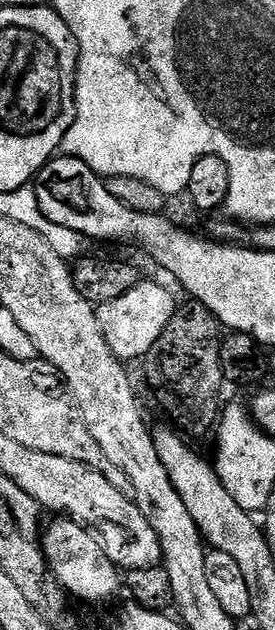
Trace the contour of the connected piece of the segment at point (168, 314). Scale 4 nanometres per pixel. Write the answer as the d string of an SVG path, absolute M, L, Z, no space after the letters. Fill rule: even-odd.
M146 281L133 286L115 301L107 301L98 306L99 325L103 328L103 334L113 355L120 359L146 358L154 347L155 340L167 330L167 324L177 312L174 295L163 285Z

